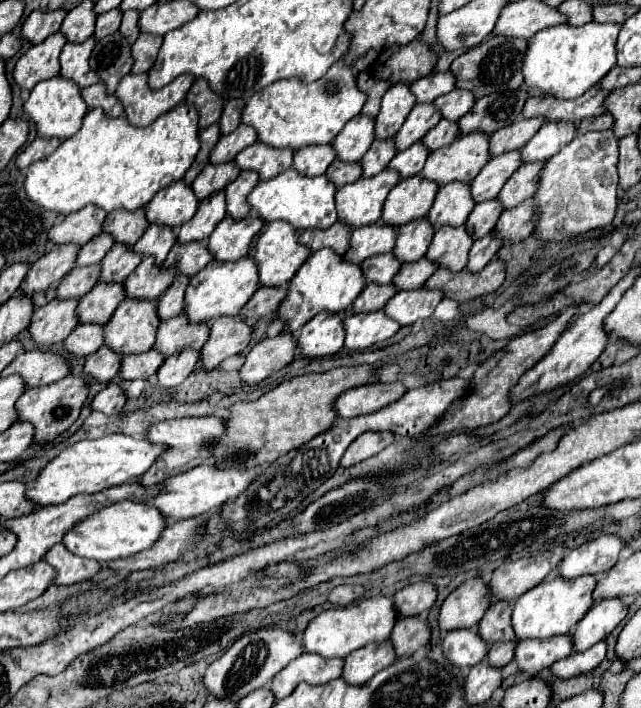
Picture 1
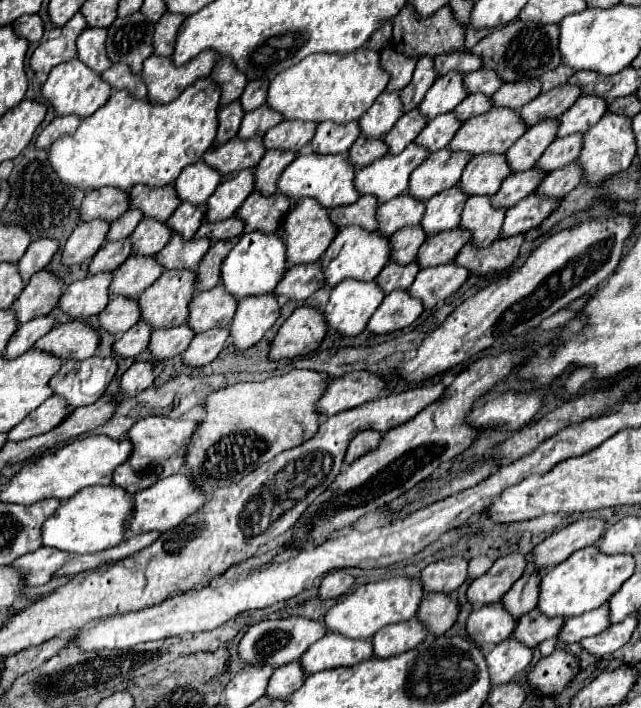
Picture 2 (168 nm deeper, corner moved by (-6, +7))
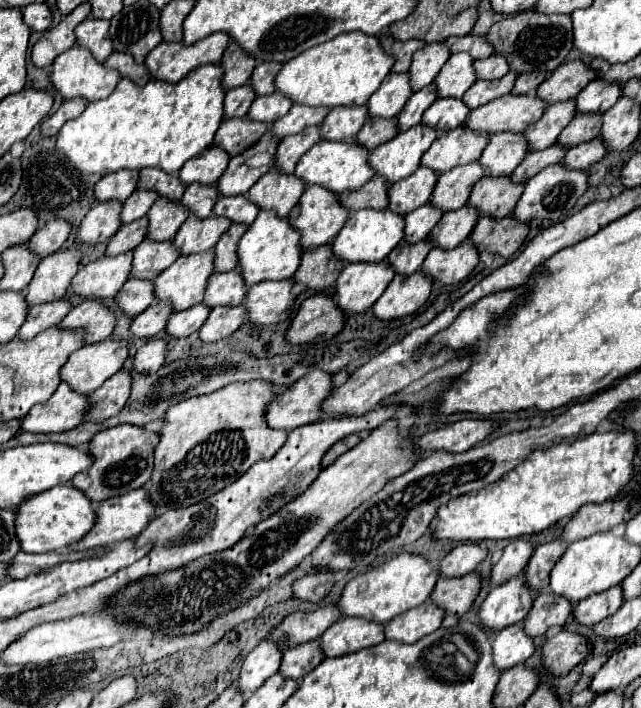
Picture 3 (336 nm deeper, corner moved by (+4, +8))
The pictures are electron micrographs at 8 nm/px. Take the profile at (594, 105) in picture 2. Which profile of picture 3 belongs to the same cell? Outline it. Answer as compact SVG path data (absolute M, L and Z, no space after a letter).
M591 81L577 97L577 111L579 113L605 113L611 109L617 99L621 97L621 85L609 85L607 81Z

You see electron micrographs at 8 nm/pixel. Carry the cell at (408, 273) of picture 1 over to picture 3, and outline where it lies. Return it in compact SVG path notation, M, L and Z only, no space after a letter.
M463 205L461 209L453 211L453 213L445 213L441 217L441 221L435 225L435 229L431 231L429 239L437 247L453 249L471 235L479 217L481 217L481 211L477 207Z

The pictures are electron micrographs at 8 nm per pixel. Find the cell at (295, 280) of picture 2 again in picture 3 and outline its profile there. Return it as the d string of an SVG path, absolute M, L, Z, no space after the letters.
M329 243L329 245L307 249L303 253L301 267L293 275L293 279L295 283L303 283L311 289L323 291L331 287L333 281L337 281L337 273L341 273L341 269L343 265L341 261L337 261L337 257L333 257L333 245Z

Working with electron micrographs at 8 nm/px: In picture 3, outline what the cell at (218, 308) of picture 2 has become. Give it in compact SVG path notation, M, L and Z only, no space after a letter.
M237 269L225 273L213 273L205 291L205 303L209 307L219 305L241 305L247 293L245 281L241 281L241 273Z

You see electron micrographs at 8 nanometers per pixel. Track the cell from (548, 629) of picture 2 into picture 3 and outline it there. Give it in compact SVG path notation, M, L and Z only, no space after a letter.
M539 593L533 601L533 609L525 619L525 633L529 637L541 637L551 627L563 627L571 617L573 605L565 597L553 597L553 593Z

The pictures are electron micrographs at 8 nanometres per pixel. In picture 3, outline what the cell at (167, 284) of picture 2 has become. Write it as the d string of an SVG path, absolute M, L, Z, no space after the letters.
M215 249L181 255L155 281L155 301L173 301L175 311L189 309L203 301L205 285L213 275Z

